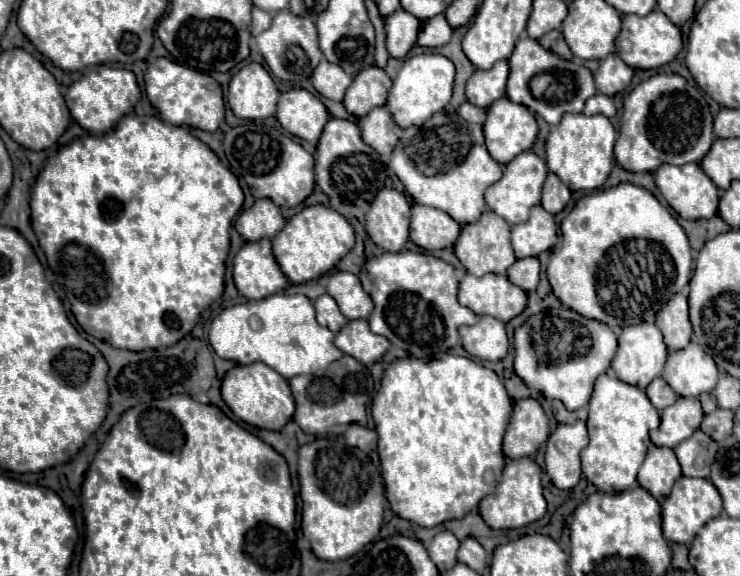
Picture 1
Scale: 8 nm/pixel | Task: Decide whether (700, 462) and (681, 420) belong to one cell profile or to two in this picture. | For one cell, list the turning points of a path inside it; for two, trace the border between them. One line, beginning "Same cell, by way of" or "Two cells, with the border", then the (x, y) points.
Two cells, with the border (674, 449), (681, 441), (691, 437), (700, 428)

